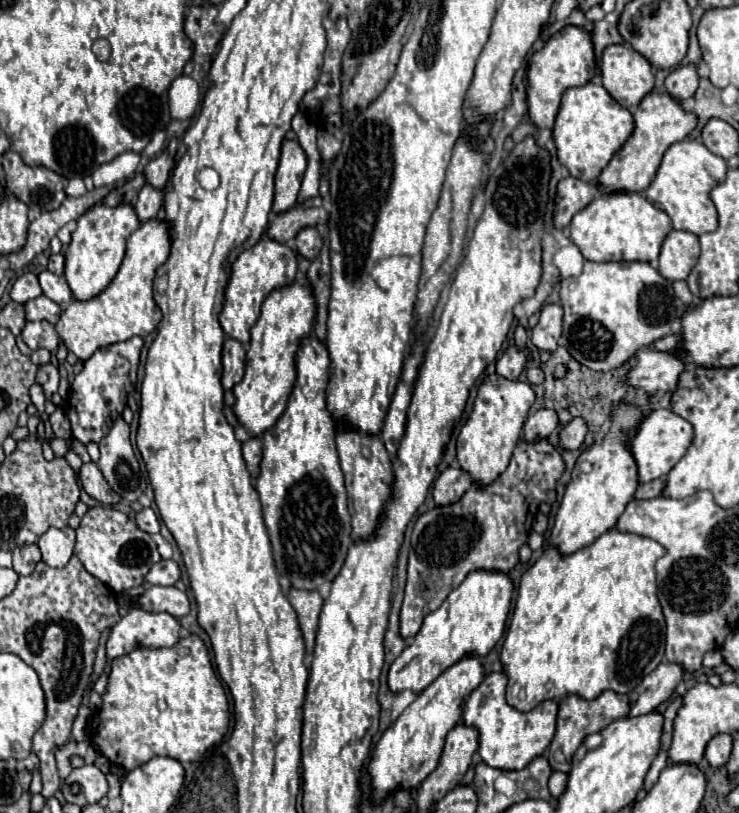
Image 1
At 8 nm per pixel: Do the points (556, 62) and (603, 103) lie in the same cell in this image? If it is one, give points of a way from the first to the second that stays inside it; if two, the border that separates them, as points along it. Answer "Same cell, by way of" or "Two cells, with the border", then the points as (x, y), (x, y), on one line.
Two cells, with the border (552, 129), (560, 108), (560, 103), (563, 94), (569, 88), (583, 86), (583, 84), (588, 84), (591, 81)

